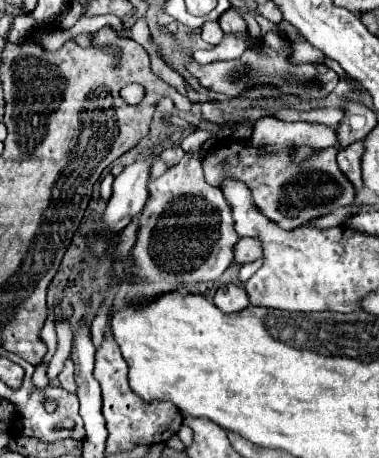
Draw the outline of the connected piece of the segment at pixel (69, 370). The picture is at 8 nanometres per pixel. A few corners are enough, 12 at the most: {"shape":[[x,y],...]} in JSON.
{"shape":[[70,359],[59,374],[63,389],[75,393],[74,364]]}

